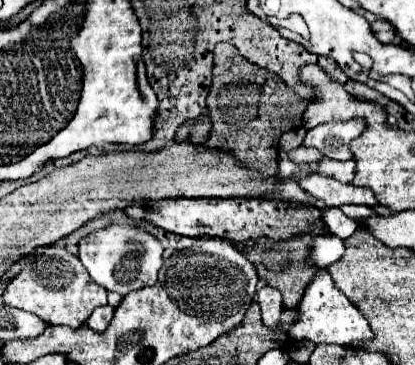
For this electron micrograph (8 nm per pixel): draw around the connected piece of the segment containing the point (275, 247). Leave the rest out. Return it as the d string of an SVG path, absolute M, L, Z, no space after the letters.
M295 235L291 239L285 239L285 241L273 241L273 239L261 237L253 243L251 249L247 249L247 257L255 265L257 277L261 281L265 281L267 285L281 291L287 309L297 307L305 287L309 285L309 279L313 279L313 275L317 273L317 267L305 267L305 263L301 263L301 259L305 259L305 255L307 255L307 249L309 249L307 241L303 241L299 235Z

